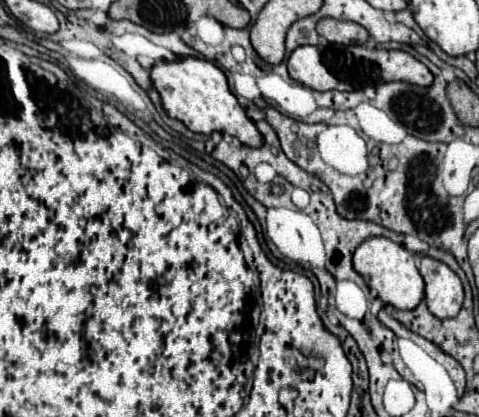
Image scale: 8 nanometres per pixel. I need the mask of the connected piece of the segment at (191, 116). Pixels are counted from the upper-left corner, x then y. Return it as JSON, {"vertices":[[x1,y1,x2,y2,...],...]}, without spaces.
{"vertices":[[176,57,174,61,162,61,150,67,150,81,154,89,160,93,164,111,172,119,182,121,190,131,202,135,220,131,240,139,248,147,262,145,262,135,258,133,256,125,248,119,244,107,230,93,222,69,218,69,212,61,198,57]]}

